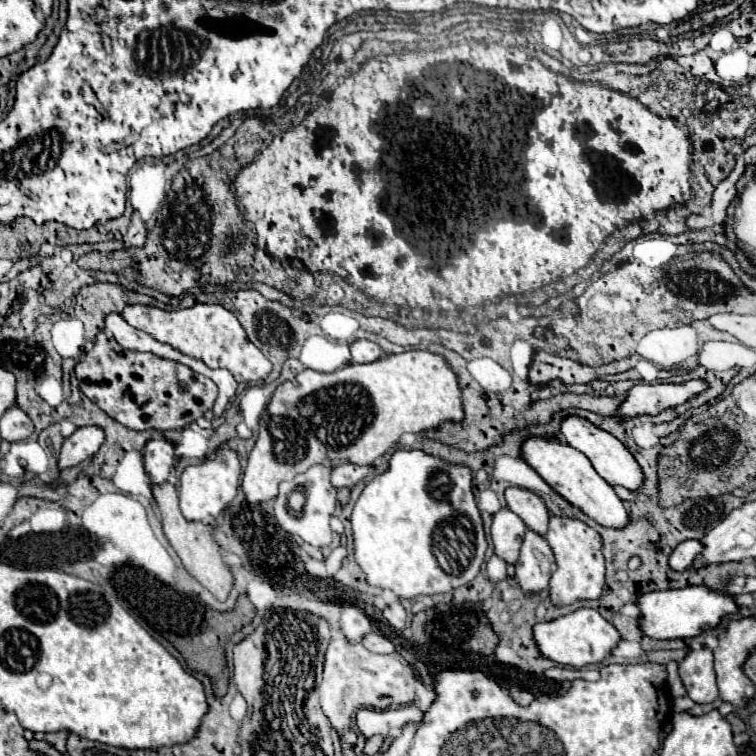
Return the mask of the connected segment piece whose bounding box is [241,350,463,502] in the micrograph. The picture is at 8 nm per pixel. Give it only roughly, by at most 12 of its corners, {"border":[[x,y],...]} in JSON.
{"border":[[383,354],[277,386],[241,490],[373,464],[461,420],[449,362]]}

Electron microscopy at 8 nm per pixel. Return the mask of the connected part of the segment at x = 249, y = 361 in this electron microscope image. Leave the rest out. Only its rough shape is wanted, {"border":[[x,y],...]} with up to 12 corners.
{"border":[[127,304],[137,330],[227,368],[265,380],[271,362],[221,304],[163,310]]}

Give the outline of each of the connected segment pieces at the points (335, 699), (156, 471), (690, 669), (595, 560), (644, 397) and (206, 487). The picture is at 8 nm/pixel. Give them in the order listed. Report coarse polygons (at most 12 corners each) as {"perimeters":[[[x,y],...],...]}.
{"perimeters":[[[333,642],[321,708],[343,730],[359,708],[411,704],[415,674],[397,654]],[[167,438],[149,440],[143,448],[145,472],[163,484],[175,460]],[[689,650],[679,676],[693,702],[719,696],[713,652]],[[551,516],[553,604],[595,600],[605,586],[603,538]],[[703,378],[639,384],[627,392],[621,418],[659,414],[705,392]],[[223,444],[179,480],[187,520],[215,518],[237,494],[239,456]]]}

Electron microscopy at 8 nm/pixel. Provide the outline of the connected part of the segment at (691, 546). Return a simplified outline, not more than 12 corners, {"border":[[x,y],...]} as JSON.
{"border":[[685,540],[673,550],[669,566],[685,570],[701,556],[699,540]]}

